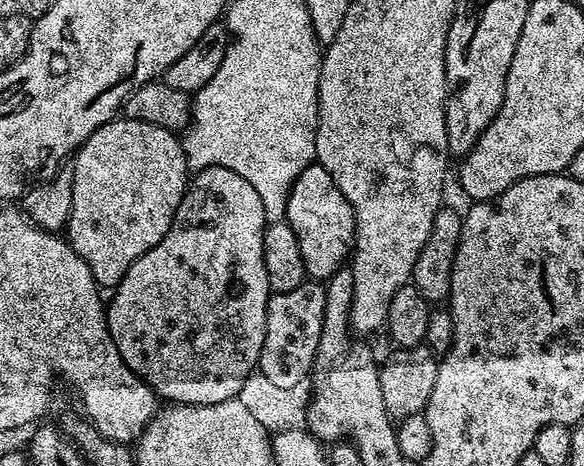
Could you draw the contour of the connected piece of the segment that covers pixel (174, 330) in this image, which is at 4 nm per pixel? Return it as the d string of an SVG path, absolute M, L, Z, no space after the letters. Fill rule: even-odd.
M205 167L196 172L189 180L189 186L185 189L185 196L175 209L175 217L171 221L171 229L123 277L123 281L112 292L113 300L107 303L107 318L109 332L115 341L115 349L119 349L119 357L127 361L127 365L149 388L162 400L170 404L189 404L191 406L215 405L216 402L227 401L229 398L238 398L243 389L244 382L250 374L258 370L257 362L263 349L263 337L267 325L267 305L269 304L270 290L267 281L267 265L263 265L263 237L267 220L263 213L263 201L259 201L259 193L255 193L254 187L239 177L239 173L231 173L231 169L222 167Z

